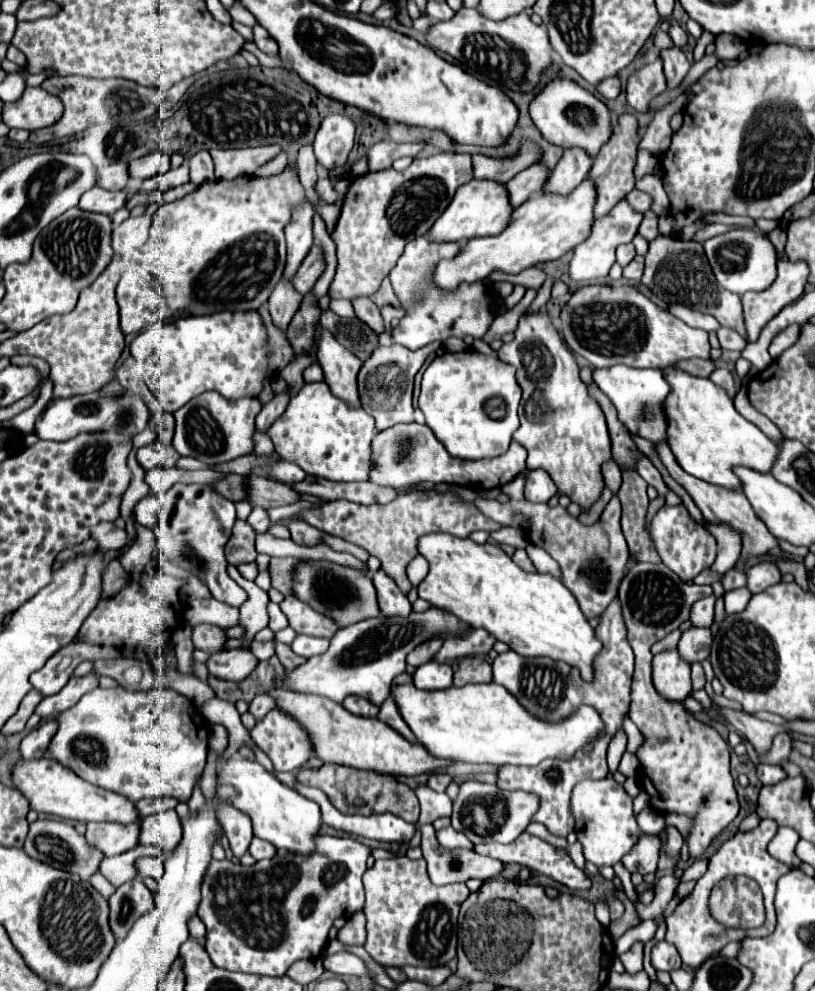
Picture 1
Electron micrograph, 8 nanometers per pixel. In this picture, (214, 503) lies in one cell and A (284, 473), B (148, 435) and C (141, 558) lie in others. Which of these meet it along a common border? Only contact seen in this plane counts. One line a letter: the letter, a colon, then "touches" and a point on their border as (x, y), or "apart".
A: apart
B: apart
C: touches (155, 541)

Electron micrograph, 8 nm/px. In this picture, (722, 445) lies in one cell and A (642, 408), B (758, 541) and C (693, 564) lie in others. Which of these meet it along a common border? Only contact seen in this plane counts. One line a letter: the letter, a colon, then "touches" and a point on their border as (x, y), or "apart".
A: touches (663, 401)
B: touches (693, 475)
C: apart

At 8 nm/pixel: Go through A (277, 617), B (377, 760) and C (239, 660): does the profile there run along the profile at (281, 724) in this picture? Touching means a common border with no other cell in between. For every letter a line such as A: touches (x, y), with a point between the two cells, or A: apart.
A: apart
B: touches (300, 727)
C: apart

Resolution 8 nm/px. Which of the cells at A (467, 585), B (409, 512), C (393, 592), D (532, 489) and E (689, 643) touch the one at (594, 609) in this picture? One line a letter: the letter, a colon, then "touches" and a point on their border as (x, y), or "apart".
A: touches (576, 600)
B: touches (485, 515)
C: apart
D: touches (524, 496)
E: apart

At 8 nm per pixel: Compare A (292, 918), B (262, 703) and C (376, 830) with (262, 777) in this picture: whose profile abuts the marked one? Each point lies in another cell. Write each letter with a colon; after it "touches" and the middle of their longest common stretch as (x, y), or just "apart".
A: touches (300, 853)
B: apart
C: touches (312, 801)

